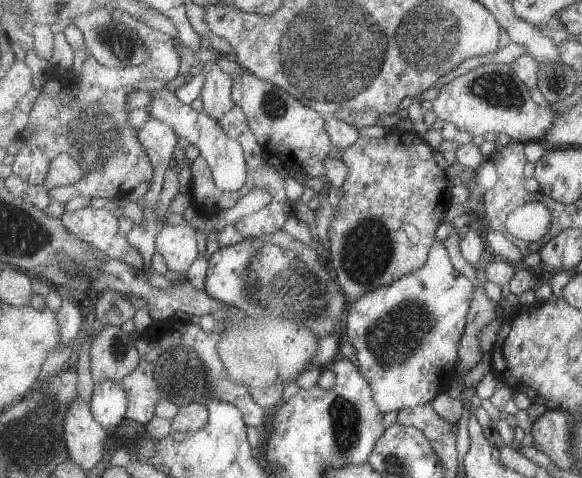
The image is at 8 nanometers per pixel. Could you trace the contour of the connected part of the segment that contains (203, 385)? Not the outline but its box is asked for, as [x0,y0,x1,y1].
[122,318,264,428]

